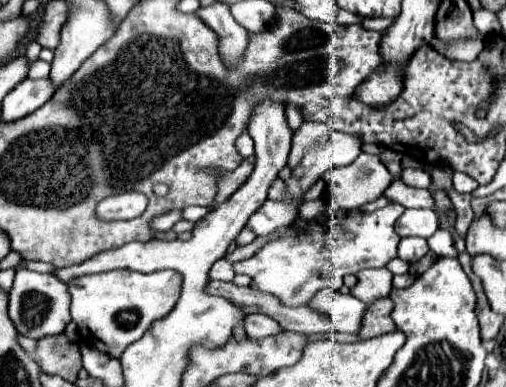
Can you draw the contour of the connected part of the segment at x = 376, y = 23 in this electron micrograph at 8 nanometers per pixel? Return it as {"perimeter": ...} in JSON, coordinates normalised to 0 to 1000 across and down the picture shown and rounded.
{"perimeter":[[[719,47],[711,62],[715,62],[723,78],[755,83],[755,78],[763,78],[775,57],[779,57],[779,47]]]}

